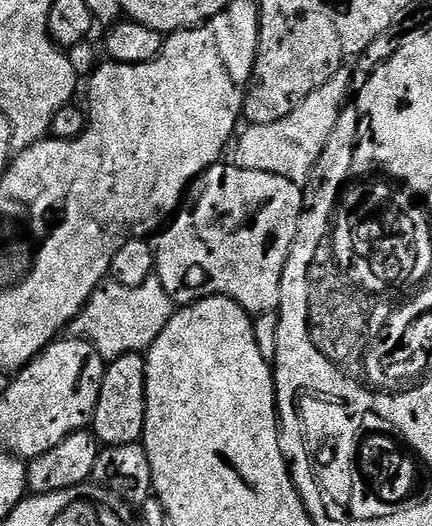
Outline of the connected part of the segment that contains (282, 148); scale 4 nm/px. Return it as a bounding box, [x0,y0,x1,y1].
[233,64,351,182]

